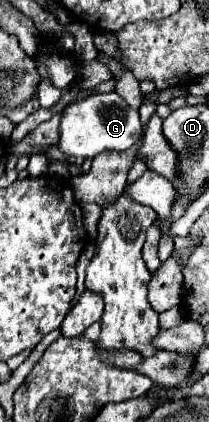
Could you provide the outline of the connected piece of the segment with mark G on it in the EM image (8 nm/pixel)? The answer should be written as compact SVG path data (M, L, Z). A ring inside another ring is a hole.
M103 93L87 97L85 101L73 103L65 109L61 121L59 149L67 155L93 159L103 151L127 151L141 137L139 111L129 107L117 93Z

